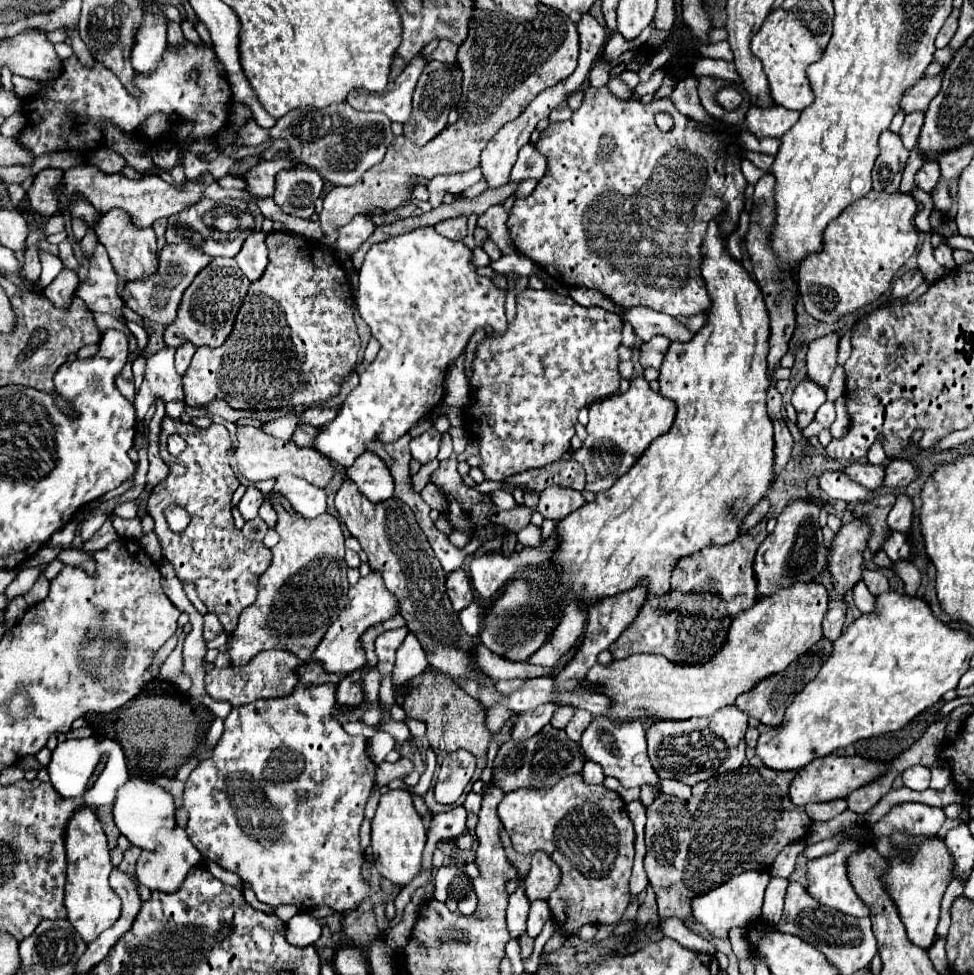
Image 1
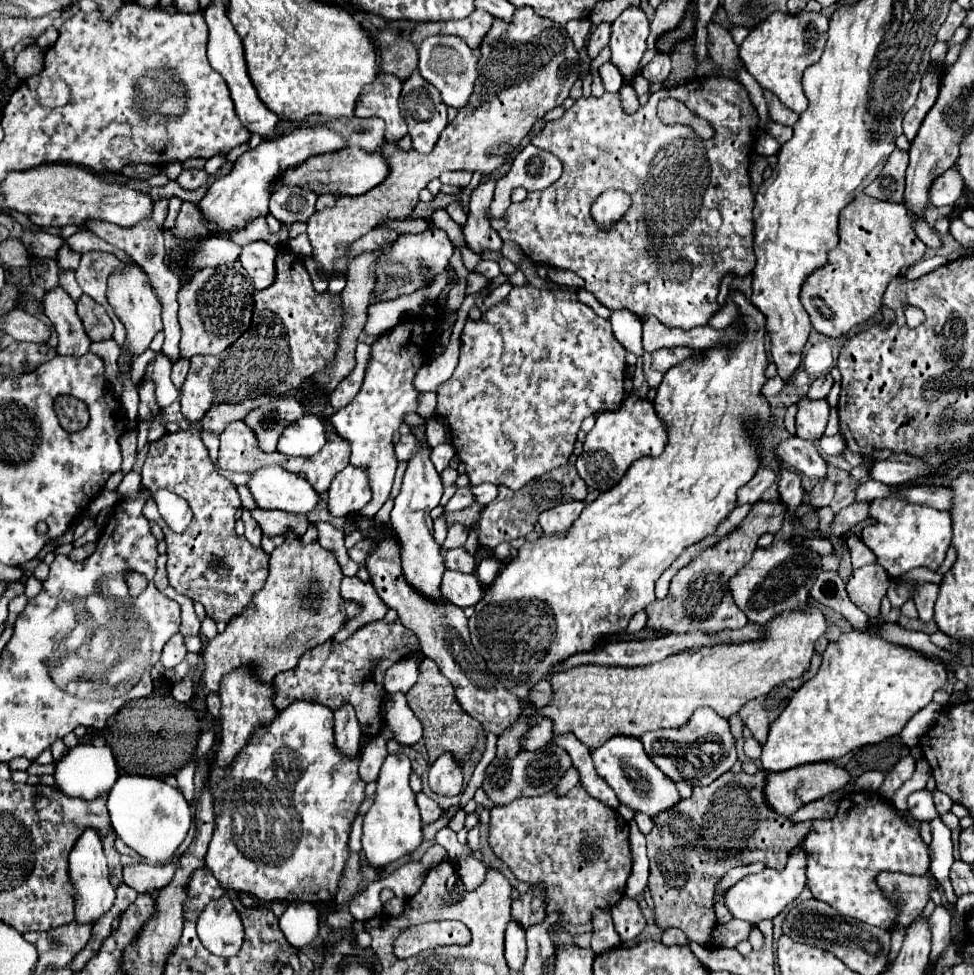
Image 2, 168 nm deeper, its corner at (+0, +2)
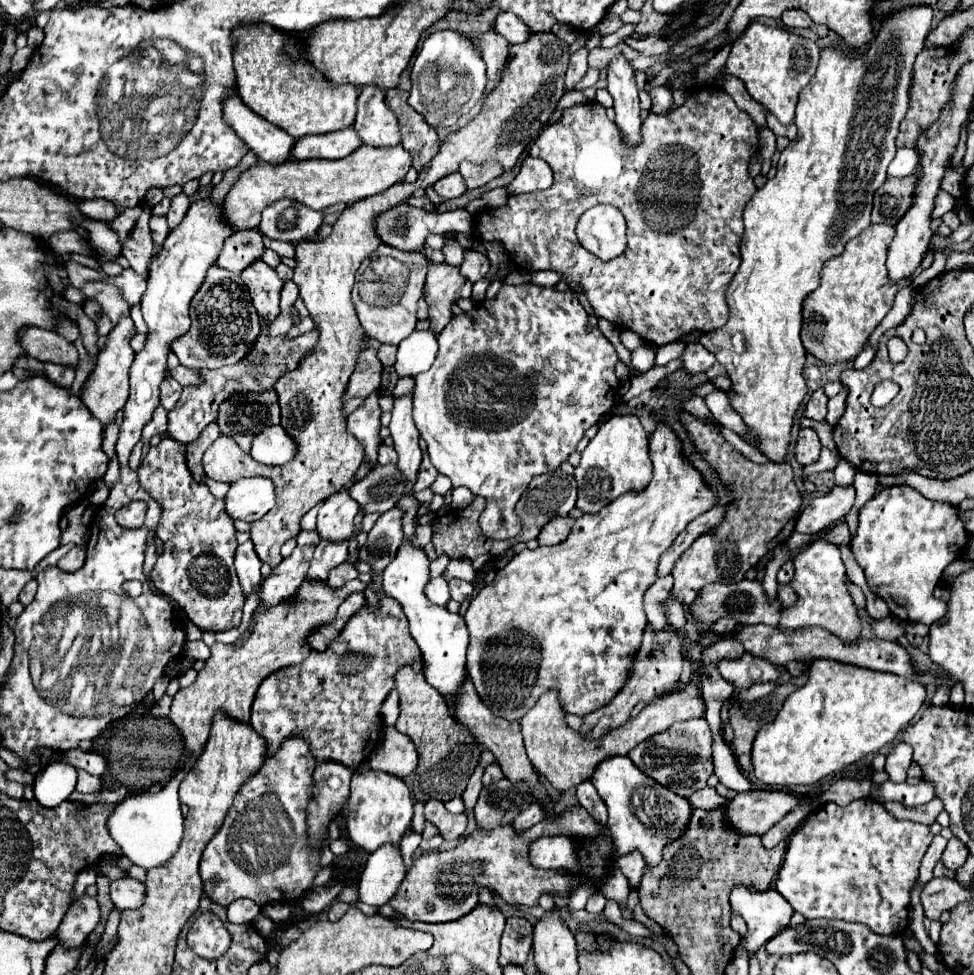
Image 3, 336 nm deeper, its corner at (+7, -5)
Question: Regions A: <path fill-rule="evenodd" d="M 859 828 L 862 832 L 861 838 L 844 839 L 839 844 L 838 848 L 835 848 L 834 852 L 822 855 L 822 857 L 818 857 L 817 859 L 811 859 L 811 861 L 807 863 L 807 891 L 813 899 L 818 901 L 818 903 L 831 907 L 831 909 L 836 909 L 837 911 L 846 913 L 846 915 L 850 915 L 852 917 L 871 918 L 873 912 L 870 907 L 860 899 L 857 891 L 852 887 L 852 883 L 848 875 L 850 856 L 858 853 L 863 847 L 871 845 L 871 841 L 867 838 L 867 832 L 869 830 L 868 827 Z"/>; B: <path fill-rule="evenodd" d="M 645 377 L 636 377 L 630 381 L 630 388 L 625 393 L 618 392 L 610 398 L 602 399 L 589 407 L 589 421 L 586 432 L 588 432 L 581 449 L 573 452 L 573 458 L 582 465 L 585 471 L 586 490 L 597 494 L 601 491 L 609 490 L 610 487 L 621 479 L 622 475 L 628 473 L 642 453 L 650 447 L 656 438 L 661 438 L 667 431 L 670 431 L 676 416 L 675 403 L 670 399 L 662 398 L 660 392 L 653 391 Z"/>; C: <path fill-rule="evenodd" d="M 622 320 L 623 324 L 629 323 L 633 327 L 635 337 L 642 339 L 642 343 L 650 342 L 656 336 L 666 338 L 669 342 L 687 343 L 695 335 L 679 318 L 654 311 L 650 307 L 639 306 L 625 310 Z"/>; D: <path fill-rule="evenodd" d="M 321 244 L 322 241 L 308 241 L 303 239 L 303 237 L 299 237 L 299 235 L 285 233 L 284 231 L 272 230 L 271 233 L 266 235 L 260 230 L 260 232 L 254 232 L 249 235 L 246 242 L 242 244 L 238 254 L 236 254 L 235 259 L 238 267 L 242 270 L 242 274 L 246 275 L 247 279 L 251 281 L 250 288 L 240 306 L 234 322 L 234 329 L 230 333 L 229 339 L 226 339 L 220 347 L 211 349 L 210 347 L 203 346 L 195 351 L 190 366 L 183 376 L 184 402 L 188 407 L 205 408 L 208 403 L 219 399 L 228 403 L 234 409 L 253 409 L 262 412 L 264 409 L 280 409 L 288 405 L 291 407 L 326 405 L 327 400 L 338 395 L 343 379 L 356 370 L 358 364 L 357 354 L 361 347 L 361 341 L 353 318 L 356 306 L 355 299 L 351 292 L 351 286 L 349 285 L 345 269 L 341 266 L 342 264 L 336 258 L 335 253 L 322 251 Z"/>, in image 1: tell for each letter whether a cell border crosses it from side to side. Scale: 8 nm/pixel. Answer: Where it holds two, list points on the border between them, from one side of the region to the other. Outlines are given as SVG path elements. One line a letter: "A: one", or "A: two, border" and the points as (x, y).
A: one
B: one
C: one
D: two, border (267, 235), (264, 241), (268, 250), (268, 262), (261, 276), (251, 282)

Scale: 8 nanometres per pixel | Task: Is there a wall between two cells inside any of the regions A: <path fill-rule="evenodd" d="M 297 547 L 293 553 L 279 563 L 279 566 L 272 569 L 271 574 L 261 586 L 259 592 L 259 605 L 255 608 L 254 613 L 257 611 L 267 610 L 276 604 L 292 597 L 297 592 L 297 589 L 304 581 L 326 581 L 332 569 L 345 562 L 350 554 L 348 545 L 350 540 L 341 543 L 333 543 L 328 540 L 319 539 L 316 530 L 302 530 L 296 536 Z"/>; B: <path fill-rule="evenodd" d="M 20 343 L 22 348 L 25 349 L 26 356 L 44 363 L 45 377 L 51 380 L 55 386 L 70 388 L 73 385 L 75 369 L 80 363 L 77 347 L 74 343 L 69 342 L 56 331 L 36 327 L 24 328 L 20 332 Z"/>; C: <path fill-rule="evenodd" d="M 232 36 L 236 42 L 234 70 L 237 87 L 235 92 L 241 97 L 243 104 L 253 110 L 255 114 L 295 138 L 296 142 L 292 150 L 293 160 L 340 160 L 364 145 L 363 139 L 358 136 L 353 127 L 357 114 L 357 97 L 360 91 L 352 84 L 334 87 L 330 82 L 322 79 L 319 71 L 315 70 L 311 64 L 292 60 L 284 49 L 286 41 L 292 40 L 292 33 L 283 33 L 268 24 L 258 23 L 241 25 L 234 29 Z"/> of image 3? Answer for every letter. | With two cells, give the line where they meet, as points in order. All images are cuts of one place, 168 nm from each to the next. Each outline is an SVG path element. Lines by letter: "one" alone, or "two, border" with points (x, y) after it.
A: two, border (319, 539), (306, 569), (305, 580)
B: two, border (44, 363), (57, 363), (74, 369)
C: two, border (352, 126), (349, 125), (326, 133), (302, 135), (295, 140)

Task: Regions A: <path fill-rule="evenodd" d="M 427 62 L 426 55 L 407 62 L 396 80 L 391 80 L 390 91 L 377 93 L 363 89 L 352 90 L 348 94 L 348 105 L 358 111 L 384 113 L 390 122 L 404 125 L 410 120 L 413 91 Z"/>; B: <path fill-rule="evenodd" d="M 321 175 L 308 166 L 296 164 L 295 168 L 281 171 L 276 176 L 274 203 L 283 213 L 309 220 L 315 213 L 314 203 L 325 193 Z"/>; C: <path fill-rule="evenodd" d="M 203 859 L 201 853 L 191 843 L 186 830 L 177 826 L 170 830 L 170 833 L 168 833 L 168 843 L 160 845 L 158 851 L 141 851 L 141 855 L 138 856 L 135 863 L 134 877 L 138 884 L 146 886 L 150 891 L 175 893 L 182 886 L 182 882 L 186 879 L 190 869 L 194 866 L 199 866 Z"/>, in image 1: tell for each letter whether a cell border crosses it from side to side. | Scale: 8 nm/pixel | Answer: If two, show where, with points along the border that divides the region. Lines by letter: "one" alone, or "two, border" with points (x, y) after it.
A: one
B: one
C: one

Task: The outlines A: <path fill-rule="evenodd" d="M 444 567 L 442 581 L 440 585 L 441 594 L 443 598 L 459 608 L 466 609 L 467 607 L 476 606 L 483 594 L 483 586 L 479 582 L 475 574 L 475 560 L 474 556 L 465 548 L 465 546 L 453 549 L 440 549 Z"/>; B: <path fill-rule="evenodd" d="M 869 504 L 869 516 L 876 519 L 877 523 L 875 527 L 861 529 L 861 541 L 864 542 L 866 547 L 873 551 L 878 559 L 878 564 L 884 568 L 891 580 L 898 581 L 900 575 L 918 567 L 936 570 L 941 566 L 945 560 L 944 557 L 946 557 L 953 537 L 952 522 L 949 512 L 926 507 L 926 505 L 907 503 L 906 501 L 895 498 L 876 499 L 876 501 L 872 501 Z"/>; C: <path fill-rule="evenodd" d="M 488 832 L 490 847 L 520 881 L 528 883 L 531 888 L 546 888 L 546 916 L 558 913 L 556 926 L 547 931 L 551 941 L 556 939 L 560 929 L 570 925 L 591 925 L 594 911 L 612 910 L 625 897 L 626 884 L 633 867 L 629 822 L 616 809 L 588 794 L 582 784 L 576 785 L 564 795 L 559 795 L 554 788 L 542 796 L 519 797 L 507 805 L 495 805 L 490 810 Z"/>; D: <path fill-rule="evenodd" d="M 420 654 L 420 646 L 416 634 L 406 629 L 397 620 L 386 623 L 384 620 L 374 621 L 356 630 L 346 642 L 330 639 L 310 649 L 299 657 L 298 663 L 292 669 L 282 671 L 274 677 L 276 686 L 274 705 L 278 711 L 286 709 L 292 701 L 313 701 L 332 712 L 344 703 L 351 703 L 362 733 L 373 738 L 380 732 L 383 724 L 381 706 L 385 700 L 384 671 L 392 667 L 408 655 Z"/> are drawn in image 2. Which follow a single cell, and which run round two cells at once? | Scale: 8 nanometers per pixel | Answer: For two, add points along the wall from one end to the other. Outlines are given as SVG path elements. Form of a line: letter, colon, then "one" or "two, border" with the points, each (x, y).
A: two, border (447, 570), (461, 571), (474, 572)
B: one
C: one
D: one

